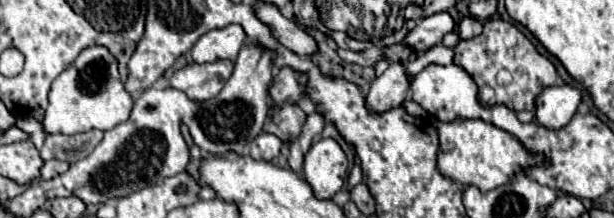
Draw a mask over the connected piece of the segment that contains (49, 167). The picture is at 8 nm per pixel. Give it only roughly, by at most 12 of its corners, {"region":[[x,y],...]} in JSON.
{"region":[[57,159],[45,161],[39,173],[41,179],[53,179],[67,171],[69,163]]}

